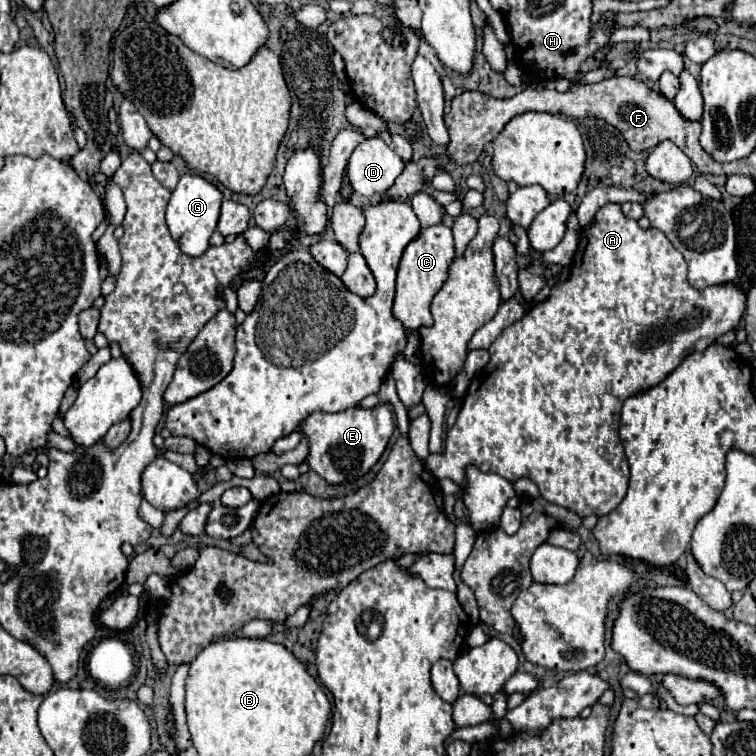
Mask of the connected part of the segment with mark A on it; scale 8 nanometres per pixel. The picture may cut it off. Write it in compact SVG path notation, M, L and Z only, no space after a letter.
M606 204L596 214L594 224L582 232L580 246L574 254L570 278L562 284L556 284L546 302L534 304L524 314L522 320L508 326L504 330L504 334L490 346L490 350L488 350L490 352L490 364L472 378L472 382L466 390L466 404L462 404L456 424L446 434L444 454L430 454L426 460L428 470L440 480L452 478L454 482L462 484L464 482L464 468L468 464L476 464L482 472L496 472L510 482L514 482L522 476L530 478L540 488L542 498L546 498L552 504L558 504L562 508L568 508L582 518L590 516L590 514L604 516L604 514L612 512L622 502L622 498L626 496L628 480L630 480L630 470L628 470L624 448L614 446L616 440L620 442L620 438L616 434L618 434L618 426L620 426L620 408L622 408L624 400L638 394L638 392L644 392L644 390L656 386L660 380L664 380L664 376L668 376L682 362L684 356L688 356L688 352L704 350L718 336L722 336L730 330L736 330L744 310L746 310L746 294L738 284L734 284L734 282L732 284L716 284L712 288L694 290L686 278L686 260L682 258L682 254L672 246L672 242L660 230L656 230L656 228L642 230L636 220L628 220L622 214L618 204Z

